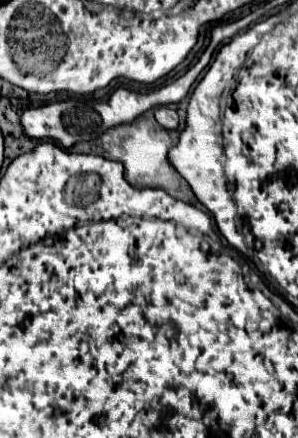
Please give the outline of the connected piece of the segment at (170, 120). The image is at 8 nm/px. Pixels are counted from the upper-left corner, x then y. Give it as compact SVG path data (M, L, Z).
M169 107L157 109L155 119L157 119L157 123L163 125L165 129L177 129L177 127L179 127L179 115L177 115L177 111L173 111L173 109L169 109Z

